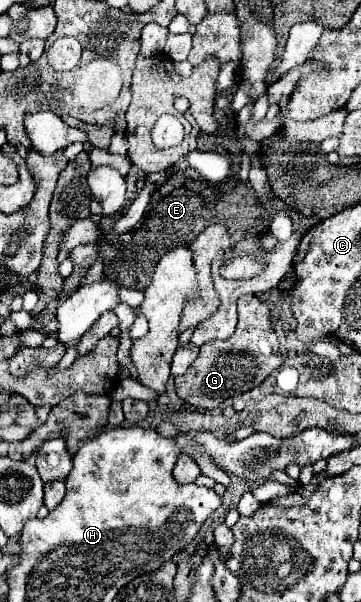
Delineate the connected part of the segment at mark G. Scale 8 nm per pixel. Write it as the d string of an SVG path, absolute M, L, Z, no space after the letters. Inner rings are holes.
M245 294L237 300L239 322L231 338L225 342L207 342L201 346L197 360L183 376L175 376L177 394L197 408L219 408L227 398L247 392L259 386L273 370L283 366L277 336L269 324L269 308L253 294Z

